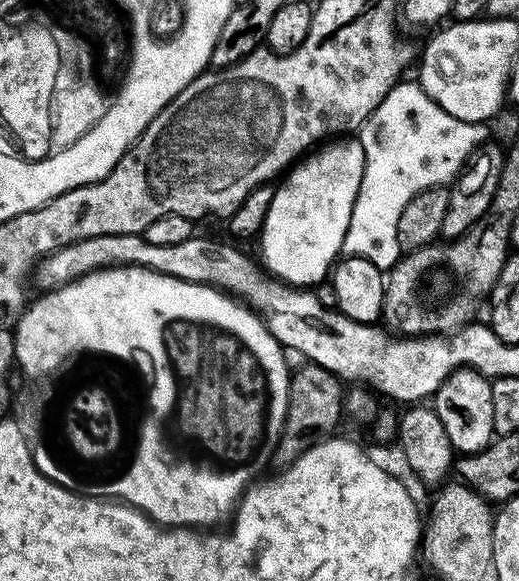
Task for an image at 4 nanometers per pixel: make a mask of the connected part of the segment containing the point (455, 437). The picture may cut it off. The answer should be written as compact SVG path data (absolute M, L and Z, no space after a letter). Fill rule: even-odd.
M458 368L450 372L445 382L433 397L433 407L449 434L449 442L456 453L474 454L482 452L496 435L493 424L493 390L492 381L482 376L476 368Z

